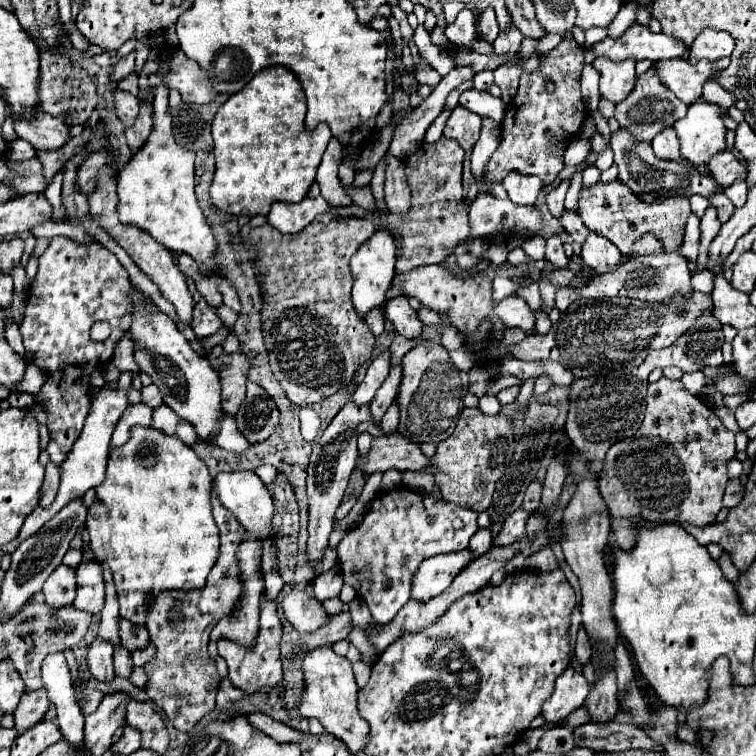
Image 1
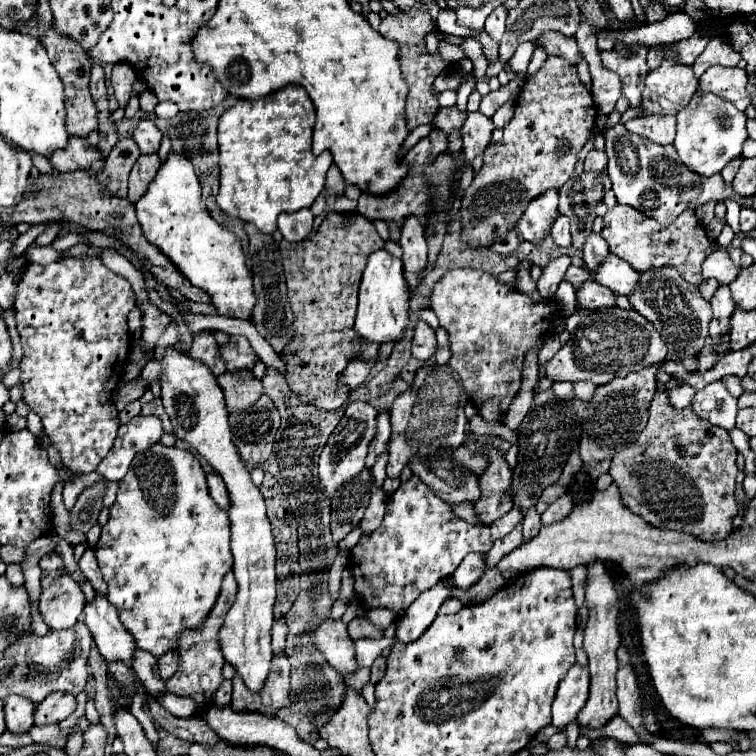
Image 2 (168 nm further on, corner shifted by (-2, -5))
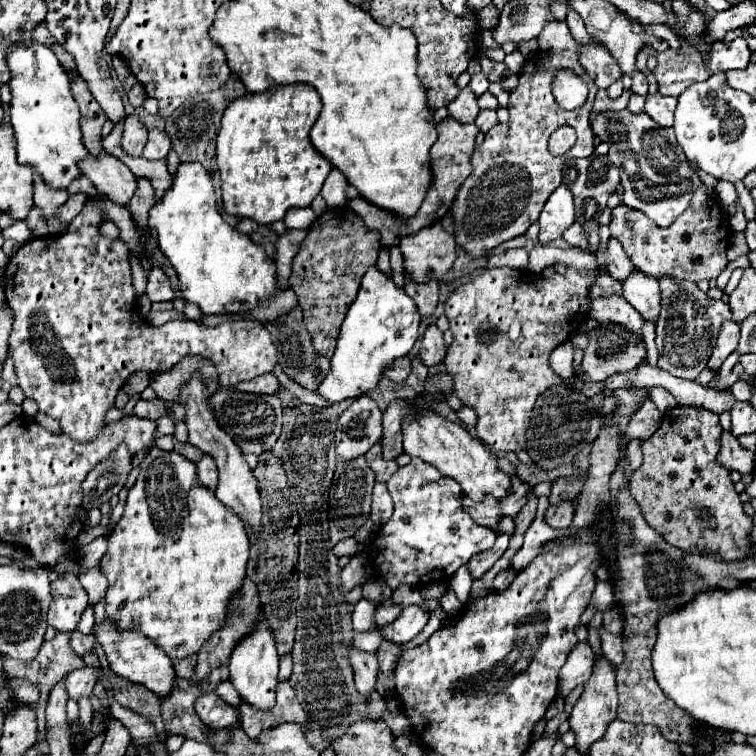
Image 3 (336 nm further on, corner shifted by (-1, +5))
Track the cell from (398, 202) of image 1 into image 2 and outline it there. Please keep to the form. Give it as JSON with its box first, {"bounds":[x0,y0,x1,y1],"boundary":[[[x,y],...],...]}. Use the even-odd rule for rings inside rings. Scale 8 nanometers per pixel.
{"bounds":[401,216,427,290],"boundary":[[[405,216],[403,226],[401,226],[401,240],[403,248],[403,270],[407,276],[407,282],[411,290],[419,284],[417,274],[425,268],[427,264],[427,242],[425,242],[425,232],[417,216]]]}

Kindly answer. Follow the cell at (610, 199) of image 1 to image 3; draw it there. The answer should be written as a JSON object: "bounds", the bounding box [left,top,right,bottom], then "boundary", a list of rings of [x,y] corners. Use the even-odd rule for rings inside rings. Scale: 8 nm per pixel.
{"bounds":[610,184,730,280],"boundary":[[[702,184],[698,190],[694,190],[690,206],[676,218],[676,222],[668,228],[660,228],[646,214],[640,210],[632,210],[624,204],[616,206],[612,210],[612,222],[610,222],[610,234],[616,238],[626,254],[630,254],[630,260],[634,266],[650,274],[652,278],[670,276],[676,280],[716,280],[718,274],[728,266],[726,250],[730,242],[730,226],[728,226],[728,214],[724,222],[722,208],[716,200],[714,188]]]}

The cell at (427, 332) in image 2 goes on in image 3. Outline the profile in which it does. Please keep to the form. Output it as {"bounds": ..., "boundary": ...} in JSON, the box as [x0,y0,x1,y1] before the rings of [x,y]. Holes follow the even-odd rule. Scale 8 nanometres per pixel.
{"bounds":[420,326,446,366],"boundary":[[[428,326],[424,338],[422,338],[422,346],[420,346],[420,360],[424,362],[424,366],[436,366],[446,358],[446,344],[442,338],[442,332],[438,330],[438,326]]]}

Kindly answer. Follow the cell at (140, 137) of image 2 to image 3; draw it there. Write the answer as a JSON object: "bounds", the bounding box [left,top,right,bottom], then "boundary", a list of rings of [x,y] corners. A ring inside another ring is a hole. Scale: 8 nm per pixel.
{"bounds":[142,130,172,160],"boundary":[[[150,130],[150,138],[148,138],[148,144],[146,144],[142,156],[148,160],[166,160],[170,148],[172,148],[172,142],[166,132]]]}

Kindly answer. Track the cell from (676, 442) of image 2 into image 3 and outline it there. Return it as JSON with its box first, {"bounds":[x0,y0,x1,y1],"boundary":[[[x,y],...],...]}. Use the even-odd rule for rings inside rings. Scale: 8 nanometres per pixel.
{"bounds":[630,406,752,562],"boundary":[[[676,406],[666,412],[652,438],[642,442],[644,462],[630,478],[630,492],[642,508],[644,520],[662,538],[684,550],[702,556],[716,556],[724,562],[746,560],[752,554],[752,518],[742,510],[742,502],[730,474],[716,462],[722,426],[718,414],[696,408]]]}

